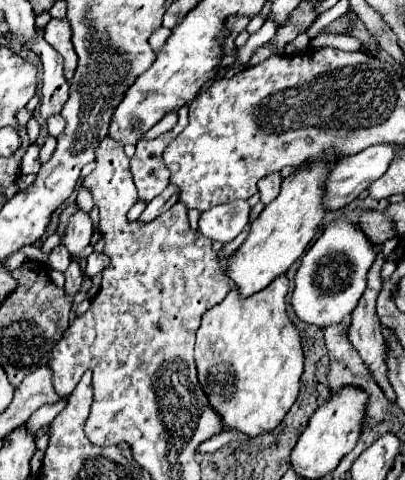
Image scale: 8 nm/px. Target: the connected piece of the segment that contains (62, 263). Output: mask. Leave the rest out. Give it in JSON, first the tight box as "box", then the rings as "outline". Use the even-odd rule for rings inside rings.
{"box":[48,245,70,273],"outline":[[[64,245],[54,247],[50,251],[50,255],[48,255],[48,267],[64,273],[68,269],[68,265],[70,265],[70,253],[68,253],[68,249]]]}

